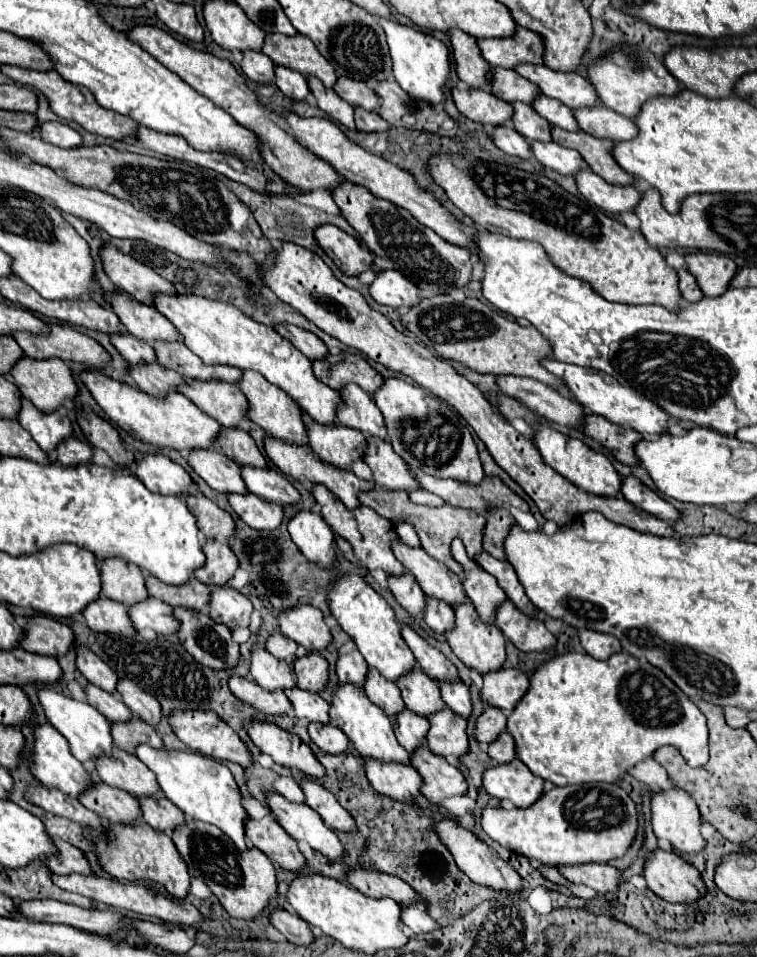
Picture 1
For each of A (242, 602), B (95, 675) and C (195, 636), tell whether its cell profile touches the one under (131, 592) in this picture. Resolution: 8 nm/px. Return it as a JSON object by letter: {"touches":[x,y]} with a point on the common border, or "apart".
{"A":"apart","B":"apart","C":"apart"}

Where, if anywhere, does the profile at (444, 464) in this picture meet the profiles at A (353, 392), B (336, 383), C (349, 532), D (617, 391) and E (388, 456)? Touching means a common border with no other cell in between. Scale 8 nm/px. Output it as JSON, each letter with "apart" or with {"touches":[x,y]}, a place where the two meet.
{"A":{"touches":[382,416]},"B":{"touches":[379,388]},"C":"apart","D":"apart","E":{"touches":[398,454]}}

